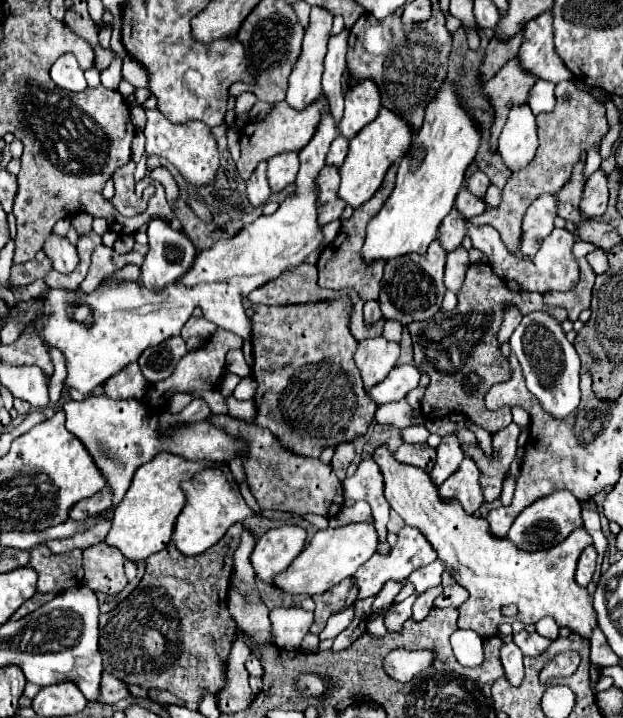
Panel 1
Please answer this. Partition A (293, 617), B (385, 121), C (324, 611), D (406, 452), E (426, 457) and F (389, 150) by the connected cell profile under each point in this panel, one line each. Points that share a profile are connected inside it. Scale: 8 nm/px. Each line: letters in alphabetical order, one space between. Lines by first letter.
A
B F
C
D E

